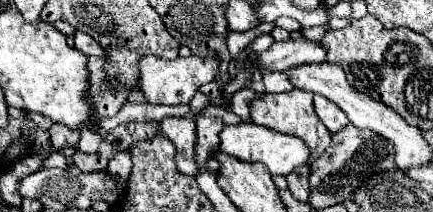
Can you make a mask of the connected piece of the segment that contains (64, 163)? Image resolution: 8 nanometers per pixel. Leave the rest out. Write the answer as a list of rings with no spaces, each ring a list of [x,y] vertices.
[[[55,151],[51,154],[49,159],[47,159],[44,162],[43,167],[45,167],[45,168],[56,167],[56,168],[62,168],[63,169],[63,167],[68,167],[68,166],[71,166],[72,164],[73,164],[73,158],[72,157],[66,158],[62,154],[59,154]]]

